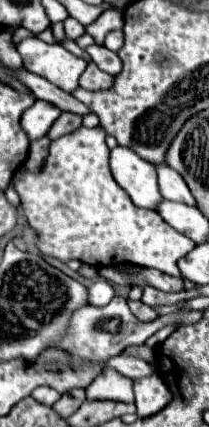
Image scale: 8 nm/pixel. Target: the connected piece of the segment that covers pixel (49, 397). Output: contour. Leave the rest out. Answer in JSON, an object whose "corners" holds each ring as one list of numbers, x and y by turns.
{"corners":[[38,387,38,389,32,393,32,397,34,397,36,401,44,403,44,405,52,405,52,403,56,403,56,401,58,401,60,393,58,393,58,391,54,391,52,387]]}

